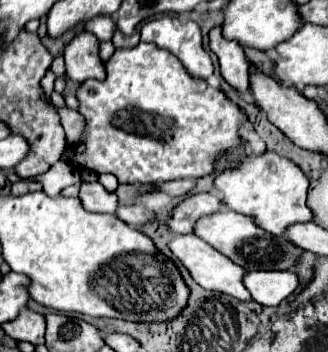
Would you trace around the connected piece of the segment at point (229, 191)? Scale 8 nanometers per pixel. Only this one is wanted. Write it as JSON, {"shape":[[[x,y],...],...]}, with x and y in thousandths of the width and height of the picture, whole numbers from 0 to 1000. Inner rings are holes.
{"shape":[[[811,426],[793,443],[787,438],[750,443],[732,455],[726,477],[683,483],[652,506],[652,534],[677,551],[677,580],[695,597],[768,614],[774,636],[799,642],[799,653],[835,670],[841,665],[860,670],[884,636],[951,625],[951,602],[933,585],[939,528],[945,528],[939,506],[896,460],[823,426]]]}

